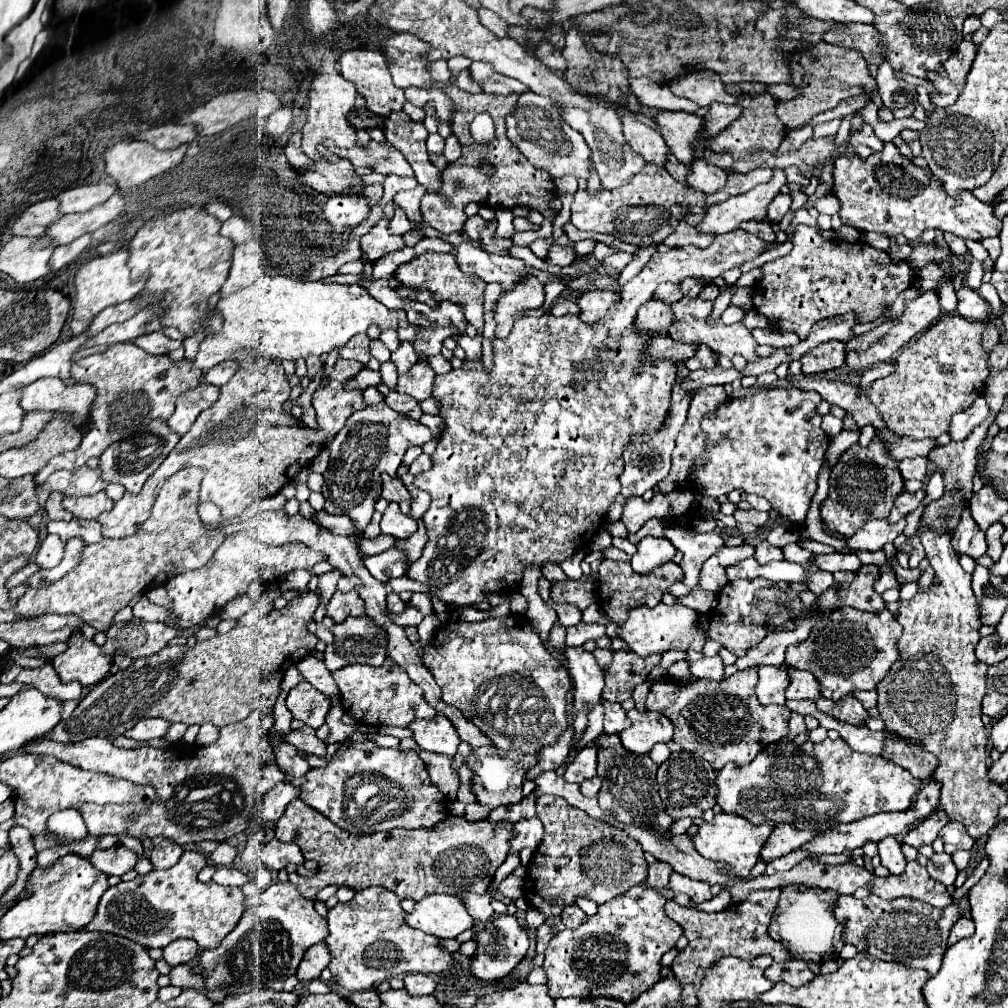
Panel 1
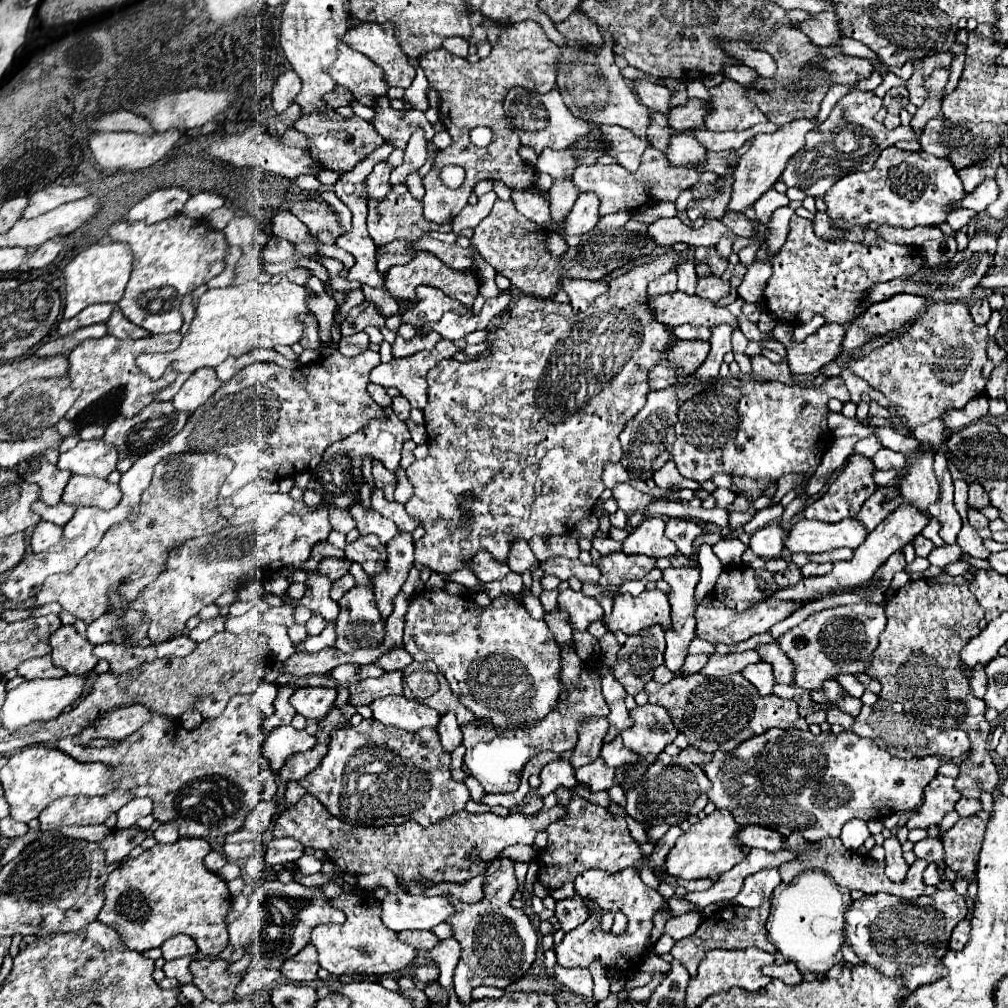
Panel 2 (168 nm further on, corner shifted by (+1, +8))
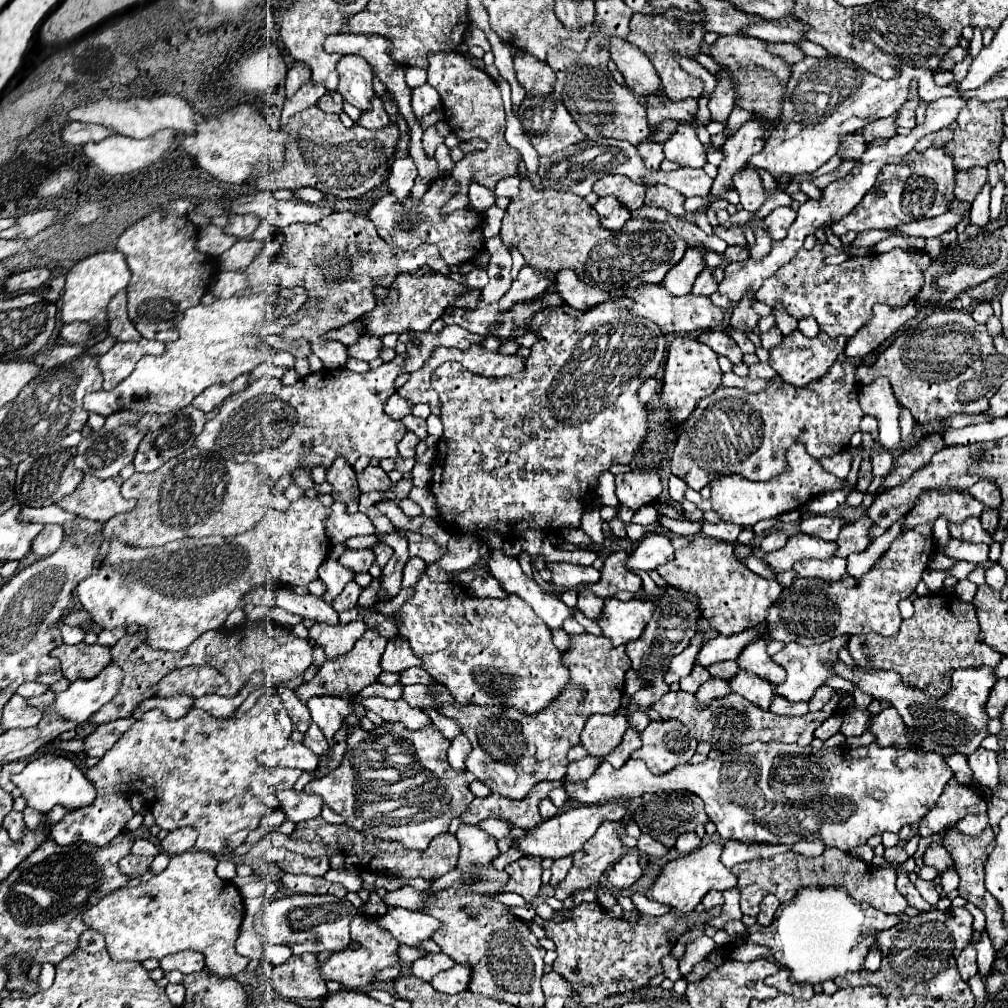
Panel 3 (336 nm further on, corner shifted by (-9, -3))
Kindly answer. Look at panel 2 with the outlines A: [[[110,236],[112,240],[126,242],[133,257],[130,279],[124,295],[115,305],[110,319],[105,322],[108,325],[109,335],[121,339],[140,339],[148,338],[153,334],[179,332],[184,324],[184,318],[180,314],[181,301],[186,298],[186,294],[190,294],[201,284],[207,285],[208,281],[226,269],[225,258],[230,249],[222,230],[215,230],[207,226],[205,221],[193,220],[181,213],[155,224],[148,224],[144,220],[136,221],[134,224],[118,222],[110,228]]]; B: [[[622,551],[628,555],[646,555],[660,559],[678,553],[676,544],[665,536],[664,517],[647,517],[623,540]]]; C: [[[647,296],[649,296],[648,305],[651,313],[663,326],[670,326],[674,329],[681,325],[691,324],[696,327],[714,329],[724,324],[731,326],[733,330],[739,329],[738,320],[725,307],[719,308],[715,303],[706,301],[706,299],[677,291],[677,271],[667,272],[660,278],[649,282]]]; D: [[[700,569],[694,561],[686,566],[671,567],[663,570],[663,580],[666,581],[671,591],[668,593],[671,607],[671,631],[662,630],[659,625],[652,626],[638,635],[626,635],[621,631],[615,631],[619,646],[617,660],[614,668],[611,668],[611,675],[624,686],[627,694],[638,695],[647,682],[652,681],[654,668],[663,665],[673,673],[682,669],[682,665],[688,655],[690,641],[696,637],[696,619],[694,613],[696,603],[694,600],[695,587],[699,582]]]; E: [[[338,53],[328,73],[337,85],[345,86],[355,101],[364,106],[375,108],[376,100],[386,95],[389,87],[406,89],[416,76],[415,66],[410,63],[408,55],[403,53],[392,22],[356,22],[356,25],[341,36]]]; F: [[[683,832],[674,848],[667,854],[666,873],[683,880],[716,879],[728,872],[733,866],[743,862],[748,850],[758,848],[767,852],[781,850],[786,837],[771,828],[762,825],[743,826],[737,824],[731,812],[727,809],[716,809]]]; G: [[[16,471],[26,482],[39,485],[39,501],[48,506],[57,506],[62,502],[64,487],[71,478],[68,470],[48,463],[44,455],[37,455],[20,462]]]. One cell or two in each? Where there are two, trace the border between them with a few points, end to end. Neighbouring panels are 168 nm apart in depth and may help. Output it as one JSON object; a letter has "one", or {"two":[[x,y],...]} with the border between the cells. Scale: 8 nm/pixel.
{"A":{"two":[[116,305],[125,317],[147,329],[152,334]]},"B":"one","C":{"two":[[677,291],[664,293],[649,299]]},"D":{"two":[[665,631],[664,647],[664,663]]},"E":{"two":[[341,42],[344,41],[358,52],[373,60],[383,70],[388,87]]},"F":{"two":[[743,827],[737,832],[736,840],[747,850]]},"G":"one"}

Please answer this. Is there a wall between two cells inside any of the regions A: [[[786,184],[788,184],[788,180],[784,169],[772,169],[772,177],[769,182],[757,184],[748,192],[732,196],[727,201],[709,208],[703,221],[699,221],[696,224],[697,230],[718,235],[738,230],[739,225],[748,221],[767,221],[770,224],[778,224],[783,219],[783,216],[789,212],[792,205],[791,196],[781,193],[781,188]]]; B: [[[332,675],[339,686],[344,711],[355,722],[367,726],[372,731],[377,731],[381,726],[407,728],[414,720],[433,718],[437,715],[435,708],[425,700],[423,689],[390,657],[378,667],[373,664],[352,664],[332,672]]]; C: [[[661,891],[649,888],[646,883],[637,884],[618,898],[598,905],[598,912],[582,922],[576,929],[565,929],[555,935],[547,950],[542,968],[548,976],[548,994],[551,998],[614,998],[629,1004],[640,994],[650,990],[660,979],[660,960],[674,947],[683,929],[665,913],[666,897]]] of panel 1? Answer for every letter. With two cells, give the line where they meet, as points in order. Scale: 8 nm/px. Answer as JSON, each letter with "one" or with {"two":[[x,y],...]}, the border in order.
{"A":{"two":[[780,193],[767,204],[766,220]]},"B":"one","C":"one"}

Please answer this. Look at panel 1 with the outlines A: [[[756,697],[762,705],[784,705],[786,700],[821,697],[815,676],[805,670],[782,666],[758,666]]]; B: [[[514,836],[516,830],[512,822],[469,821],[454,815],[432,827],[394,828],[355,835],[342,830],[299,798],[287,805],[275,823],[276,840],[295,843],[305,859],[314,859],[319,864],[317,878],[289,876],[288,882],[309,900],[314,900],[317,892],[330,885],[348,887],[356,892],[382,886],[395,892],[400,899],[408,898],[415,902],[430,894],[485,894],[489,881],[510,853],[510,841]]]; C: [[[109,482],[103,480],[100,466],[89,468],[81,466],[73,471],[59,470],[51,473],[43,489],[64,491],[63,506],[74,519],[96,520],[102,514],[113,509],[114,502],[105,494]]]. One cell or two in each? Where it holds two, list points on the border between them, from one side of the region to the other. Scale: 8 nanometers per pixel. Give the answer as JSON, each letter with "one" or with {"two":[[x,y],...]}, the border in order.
{"A":{"two":[[786,667],[787,685],[784,690],[786,699]]},"B":"one","C":{"two":[[103,491],[83,495],[64,497]]}}

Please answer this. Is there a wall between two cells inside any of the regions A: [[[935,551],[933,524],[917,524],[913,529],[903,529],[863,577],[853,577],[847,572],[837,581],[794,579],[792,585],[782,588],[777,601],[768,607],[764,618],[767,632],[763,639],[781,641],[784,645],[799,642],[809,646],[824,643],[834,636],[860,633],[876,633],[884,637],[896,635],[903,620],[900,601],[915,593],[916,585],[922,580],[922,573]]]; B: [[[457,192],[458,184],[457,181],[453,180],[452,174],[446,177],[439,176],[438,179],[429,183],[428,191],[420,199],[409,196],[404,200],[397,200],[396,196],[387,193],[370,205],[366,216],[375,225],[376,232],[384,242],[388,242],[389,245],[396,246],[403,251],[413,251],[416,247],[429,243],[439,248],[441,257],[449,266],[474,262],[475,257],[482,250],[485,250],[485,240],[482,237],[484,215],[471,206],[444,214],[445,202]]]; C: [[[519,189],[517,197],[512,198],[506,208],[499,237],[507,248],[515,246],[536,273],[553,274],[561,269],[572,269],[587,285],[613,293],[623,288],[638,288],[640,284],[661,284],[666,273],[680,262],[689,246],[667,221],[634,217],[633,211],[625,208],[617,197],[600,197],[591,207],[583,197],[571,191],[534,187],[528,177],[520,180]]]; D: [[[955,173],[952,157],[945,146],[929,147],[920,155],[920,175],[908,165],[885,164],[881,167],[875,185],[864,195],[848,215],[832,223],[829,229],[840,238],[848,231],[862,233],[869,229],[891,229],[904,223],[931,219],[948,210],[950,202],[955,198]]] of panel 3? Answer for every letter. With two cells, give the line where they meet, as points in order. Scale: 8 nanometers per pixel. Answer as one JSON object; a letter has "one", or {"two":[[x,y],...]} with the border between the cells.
{"A":"one","B":"one","C":{"two":[[593,206],[599,217],[599,222],[612,230],[622,228],[632,215]]},"D":"one"}

